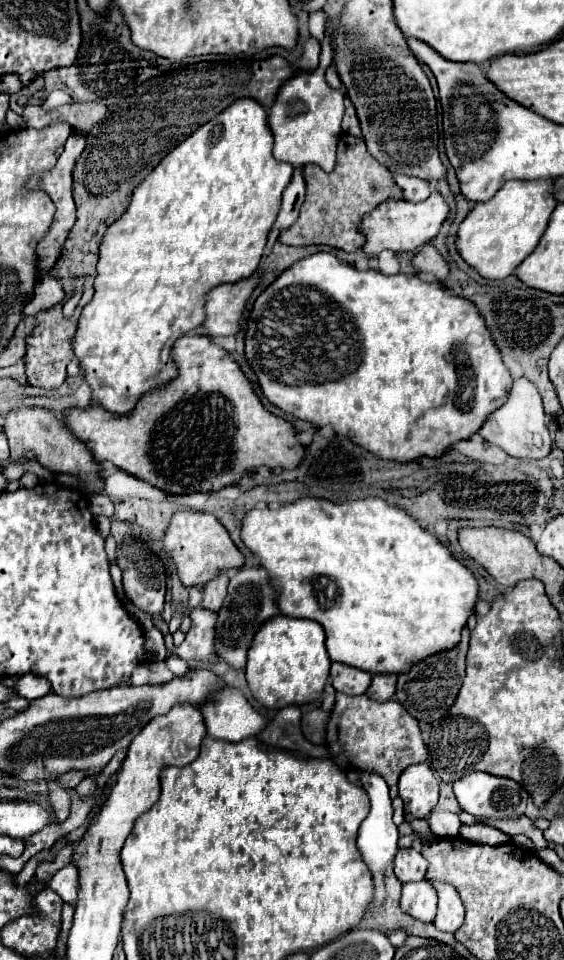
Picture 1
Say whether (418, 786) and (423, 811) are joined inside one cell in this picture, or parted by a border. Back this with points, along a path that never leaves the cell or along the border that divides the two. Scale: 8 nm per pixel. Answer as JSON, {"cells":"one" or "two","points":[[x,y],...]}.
{"cells":"one","points":[[422,798]]}

